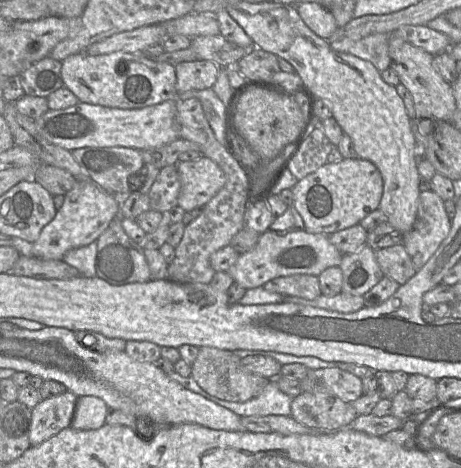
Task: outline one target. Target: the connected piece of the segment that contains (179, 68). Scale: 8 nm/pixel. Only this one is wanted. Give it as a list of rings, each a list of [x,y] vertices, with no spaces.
[[[210,60],[181,62],[175,65],[176,89],[178,94],[192,90],[212,88],[220,67]]]

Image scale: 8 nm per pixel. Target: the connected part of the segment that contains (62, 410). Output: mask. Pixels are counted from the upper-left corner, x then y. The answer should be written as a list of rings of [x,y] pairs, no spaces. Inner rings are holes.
[[[71,391],[41,400],[31,409],[29,440],[37,446],[71,426],[78,397]]]

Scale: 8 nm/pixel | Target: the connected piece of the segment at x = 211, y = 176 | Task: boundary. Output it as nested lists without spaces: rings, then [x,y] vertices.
[[[206,156],[177,163],[180,178],[178,206],[185,212],[203,208],[225,185],[226,175]]]

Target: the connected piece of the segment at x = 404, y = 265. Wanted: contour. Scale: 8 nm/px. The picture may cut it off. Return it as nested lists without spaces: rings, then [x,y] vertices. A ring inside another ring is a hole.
[[[403,243],[378,249],[375,256],[383,275],[400,285],[406,283],[416,273]]]

